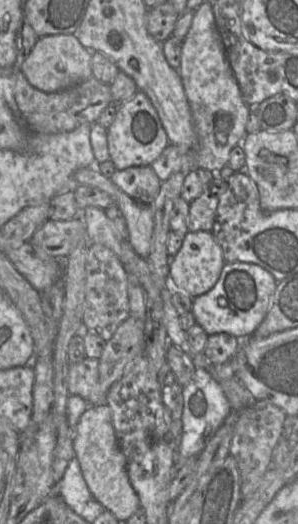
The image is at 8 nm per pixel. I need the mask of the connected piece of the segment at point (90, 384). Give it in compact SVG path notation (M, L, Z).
M85 357L68 368L68 392L82 397L88 405L106 404L107 391L99 383L98 359Z

